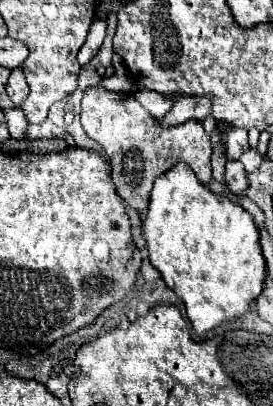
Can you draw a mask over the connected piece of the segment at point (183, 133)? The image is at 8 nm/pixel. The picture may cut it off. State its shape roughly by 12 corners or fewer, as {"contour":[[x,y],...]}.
{"contour":[[88,86],[84,132],[116,192],[146,214],[154,180],[188,164],[212,178],[198,120],[160,128],[132,94]]}

